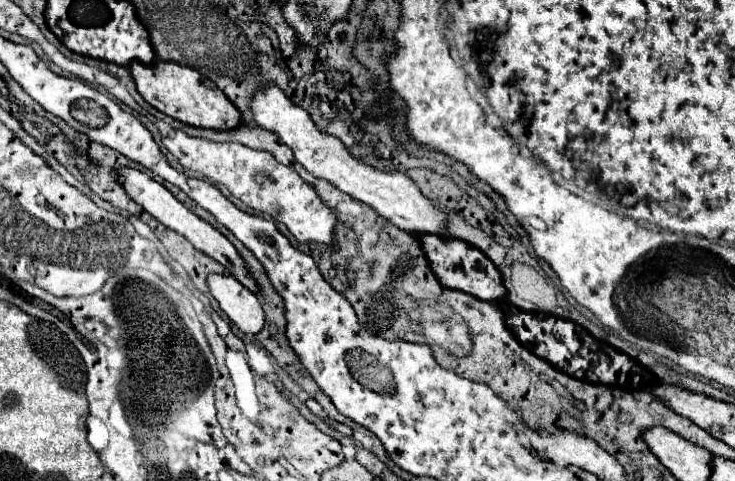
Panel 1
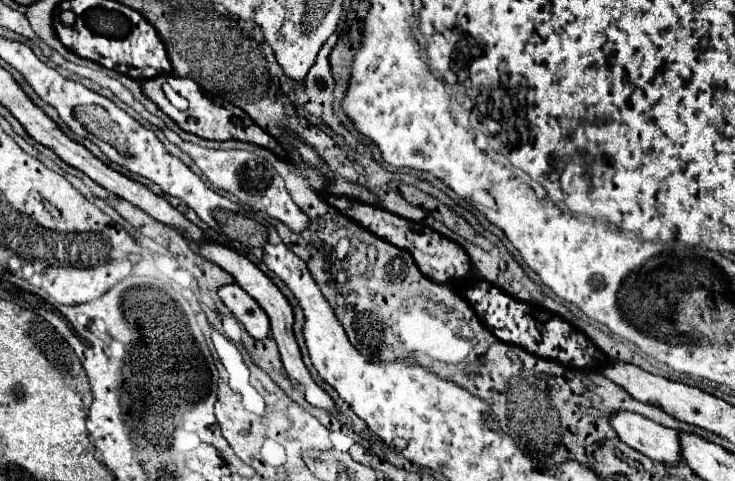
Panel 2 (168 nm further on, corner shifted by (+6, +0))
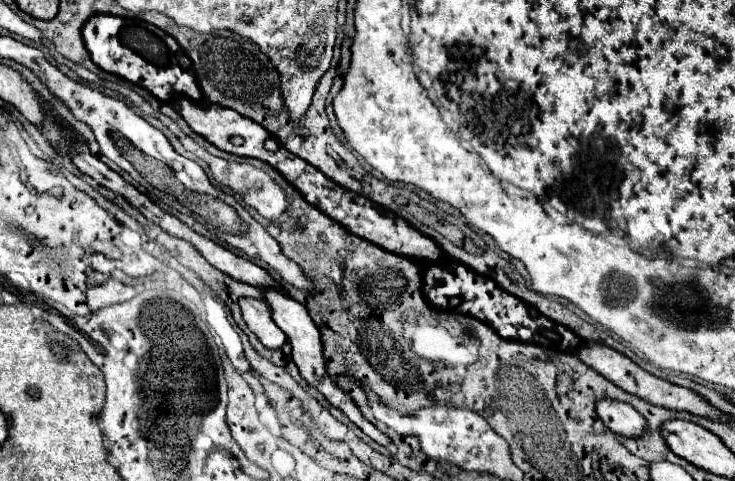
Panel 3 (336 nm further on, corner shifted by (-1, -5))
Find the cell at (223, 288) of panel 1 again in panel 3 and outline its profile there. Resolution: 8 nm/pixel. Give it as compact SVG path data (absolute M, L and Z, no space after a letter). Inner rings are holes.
M239 298L239 306L243 312L243 320L249 326L249 330L261 340L265 348L281 348L285 344L285 334L281 328L273 322L271 312L263 300L255 298Z

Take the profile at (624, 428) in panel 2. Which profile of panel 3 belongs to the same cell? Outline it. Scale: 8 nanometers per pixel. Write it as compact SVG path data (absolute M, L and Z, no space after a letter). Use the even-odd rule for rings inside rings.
M605 398L597 402L597 414L603 424L619 436L639 440L647 434L647 420L631 404Z

